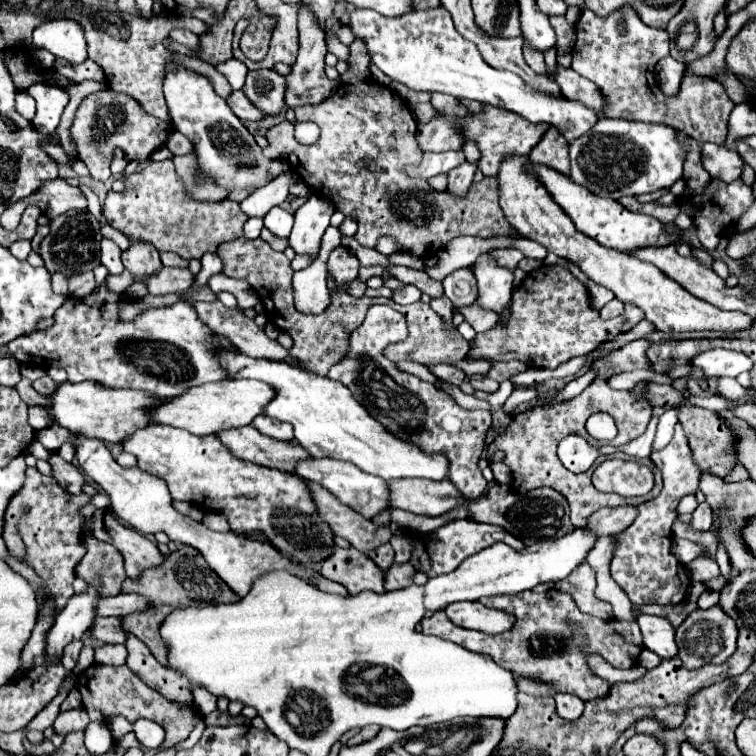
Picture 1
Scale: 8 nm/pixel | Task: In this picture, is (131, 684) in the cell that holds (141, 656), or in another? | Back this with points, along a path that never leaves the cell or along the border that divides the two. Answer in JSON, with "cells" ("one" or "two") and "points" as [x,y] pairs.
{"cells":"two","points":[[126,665],[134,674],[138,675],[138,678],[144,684],[154,687],[154,690],[160,692],[164,698],[179,704],[181,707],[194,707]]}

